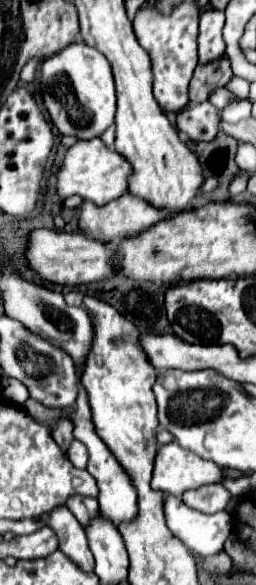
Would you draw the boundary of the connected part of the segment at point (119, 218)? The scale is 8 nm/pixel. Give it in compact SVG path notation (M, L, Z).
M125 193L125 195L121 195L119 199L115 199L115 201L107 203L107 205L101 205L101 207L95 205L95 203L87 203L87 201L85 201L85 203L81 205L79 229L83 229L83 233L89 235L89 237L95 237L95 239L107 243L107 241L117 241L117 239L121 241L121 239L125 239L125 237L129 237L129 235L135 235L135 233L143 231L145 227L155 225L157 221L161 221L161 219L165 219L165 217L169 217L167 211L163 211L163 209L159 209L159 207L153 207L153 205L147 203L145 199L139 199L139 197L131 195L131 193Z

